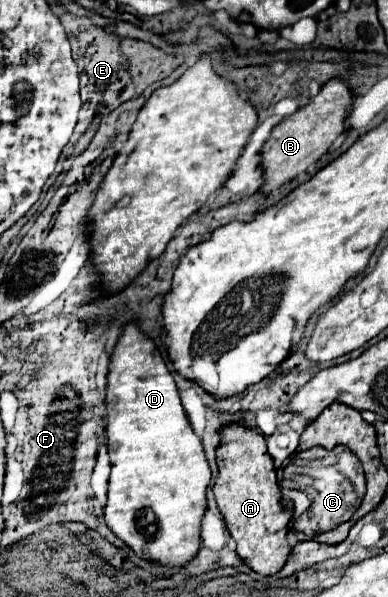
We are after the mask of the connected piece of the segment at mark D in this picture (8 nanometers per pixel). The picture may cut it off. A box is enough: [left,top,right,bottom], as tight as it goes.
[104,324,210,566]

